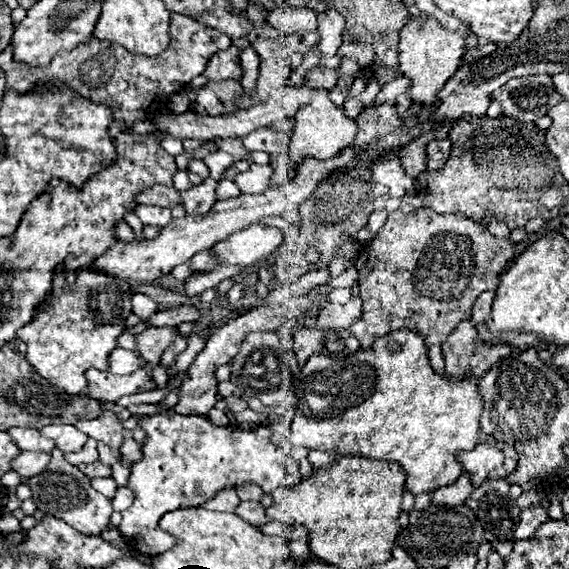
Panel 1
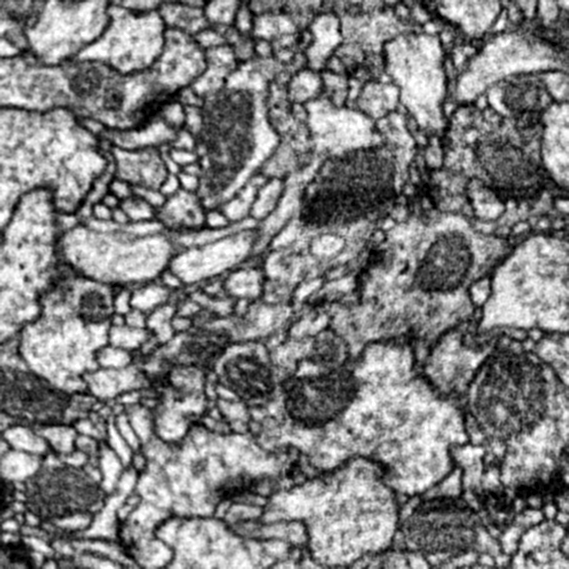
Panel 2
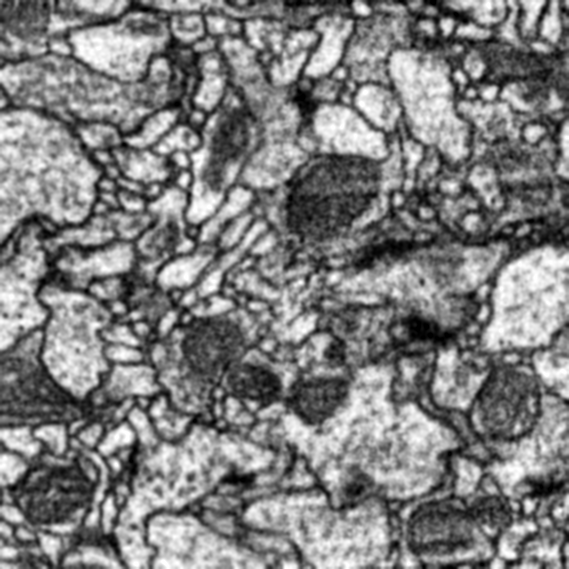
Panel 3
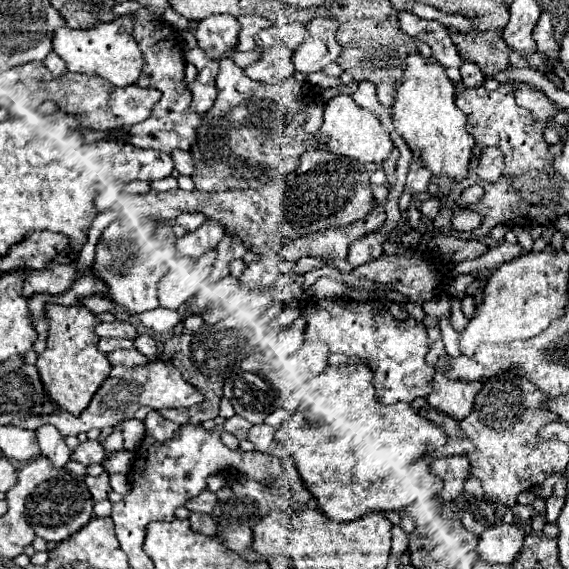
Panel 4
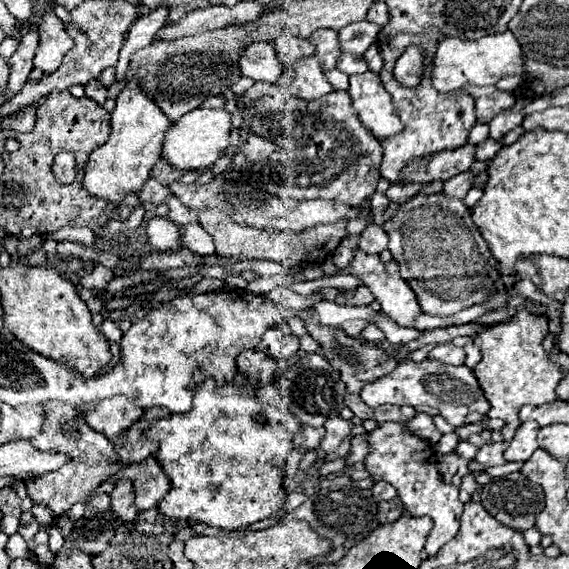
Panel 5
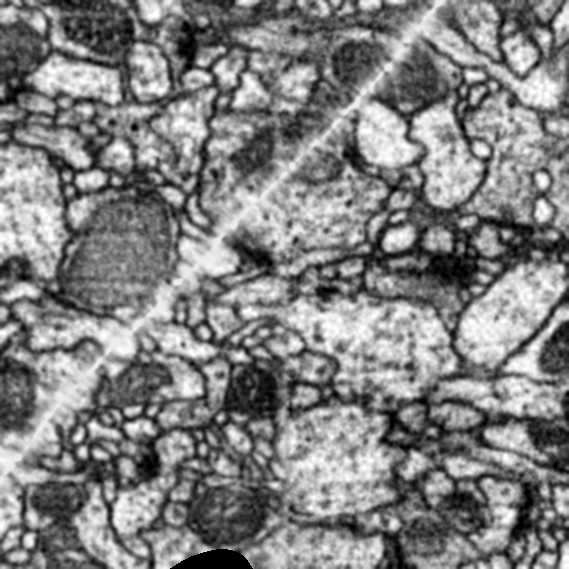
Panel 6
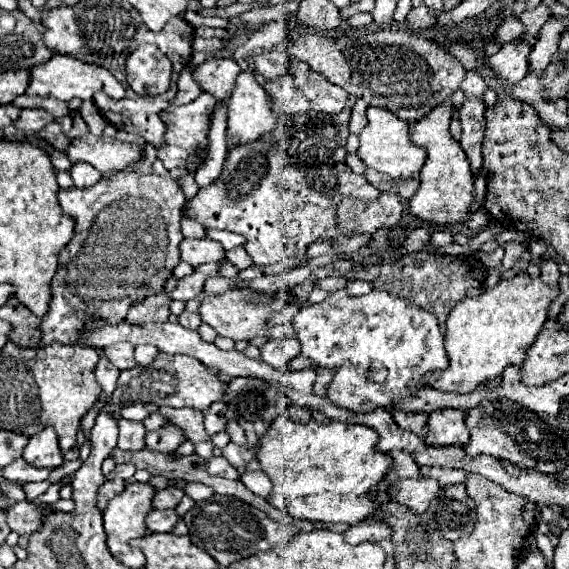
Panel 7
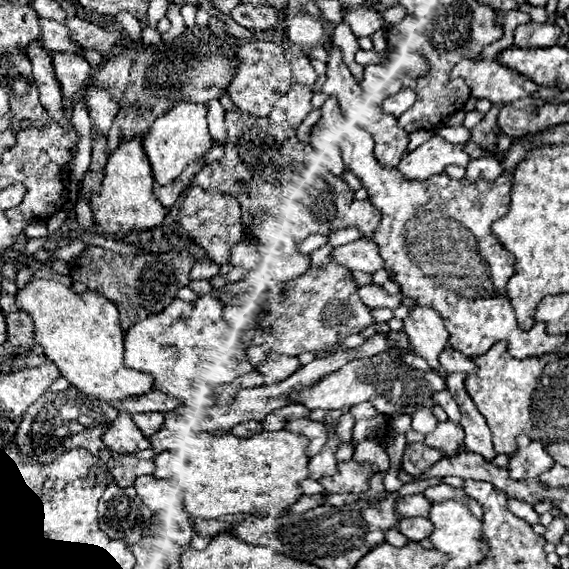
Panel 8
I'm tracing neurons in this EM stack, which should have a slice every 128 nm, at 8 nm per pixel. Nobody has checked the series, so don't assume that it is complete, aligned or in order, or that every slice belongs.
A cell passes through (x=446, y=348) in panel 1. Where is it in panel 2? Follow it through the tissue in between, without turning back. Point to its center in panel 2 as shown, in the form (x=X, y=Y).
(x=452, y=367)

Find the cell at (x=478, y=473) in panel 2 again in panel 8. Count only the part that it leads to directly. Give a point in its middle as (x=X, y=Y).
(x=156, y=494)

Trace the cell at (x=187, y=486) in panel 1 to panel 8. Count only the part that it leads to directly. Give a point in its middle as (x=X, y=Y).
(x=456, y=534)

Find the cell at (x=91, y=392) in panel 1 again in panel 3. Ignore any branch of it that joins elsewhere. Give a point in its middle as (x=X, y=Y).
(x=137, y=381)

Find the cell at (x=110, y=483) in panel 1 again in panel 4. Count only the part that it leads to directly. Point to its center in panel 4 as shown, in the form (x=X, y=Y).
(x=133, y=431)

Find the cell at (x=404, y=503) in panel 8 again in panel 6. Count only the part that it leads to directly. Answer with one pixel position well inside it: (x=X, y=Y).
(x=184, y=493)

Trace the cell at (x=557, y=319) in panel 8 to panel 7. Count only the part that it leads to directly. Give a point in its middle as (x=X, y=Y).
(x=26, y=332)

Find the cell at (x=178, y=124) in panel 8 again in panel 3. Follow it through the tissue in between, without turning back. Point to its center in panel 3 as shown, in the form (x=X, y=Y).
(x=343, y=132)

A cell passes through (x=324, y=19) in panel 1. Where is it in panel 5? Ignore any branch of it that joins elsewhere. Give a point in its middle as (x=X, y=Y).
(x=257, y=62)

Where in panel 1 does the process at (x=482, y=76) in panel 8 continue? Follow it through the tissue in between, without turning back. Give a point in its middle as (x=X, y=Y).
(x=143, y=25)

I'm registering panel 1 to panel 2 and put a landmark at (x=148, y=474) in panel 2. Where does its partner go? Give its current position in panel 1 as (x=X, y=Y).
(x=147, y=472)

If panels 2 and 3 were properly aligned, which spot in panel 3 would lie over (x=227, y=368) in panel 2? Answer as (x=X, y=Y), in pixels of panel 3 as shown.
(x=233, y=369)

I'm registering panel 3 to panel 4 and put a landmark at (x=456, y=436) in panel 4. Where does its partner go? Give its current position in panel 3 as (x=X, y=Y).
(x=460, y=440)

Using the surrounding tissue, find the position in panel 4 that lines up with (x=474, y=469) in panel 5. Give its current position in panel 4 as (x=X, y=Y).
(x=97, y=477)

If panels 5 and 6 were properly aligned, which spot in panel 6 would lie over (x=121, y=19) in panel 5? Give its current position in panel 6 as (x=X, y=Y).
(x=453, y=8)

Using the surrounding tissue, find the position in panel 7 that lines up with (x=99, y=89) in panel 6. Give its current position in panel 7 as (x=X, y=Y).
(x=103, y=85)

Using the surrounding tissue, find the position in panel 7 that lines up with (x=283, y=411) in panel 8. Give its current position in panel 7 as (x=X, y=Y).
(x=272, y=401)

